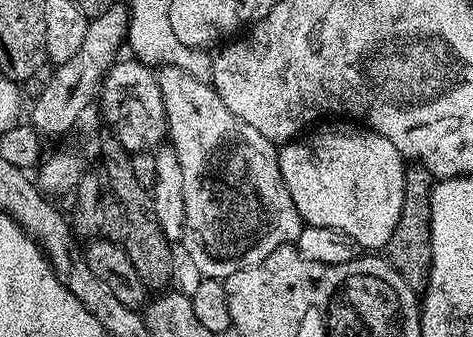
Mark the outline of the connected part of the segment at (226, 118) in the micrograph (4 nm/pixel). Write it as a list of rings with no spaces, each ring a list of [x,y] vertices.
[[[172,64],[162,65],[157,75],[167,115],[169,147],[177,154],[177,162],[181,162],[185,185],[185,222],[181,244],[187,247],[187,256],[195,263],[196,270],[200,272],[198,275],[224,281],[237,274],[237,270],[257,266],[282,244],[298,241],[305,225],[283,181],[276,145],[265,138],[261,130],[253,130],[249,122],[237,118],[237,114],[221,102],[210,83],[199,81]]]

